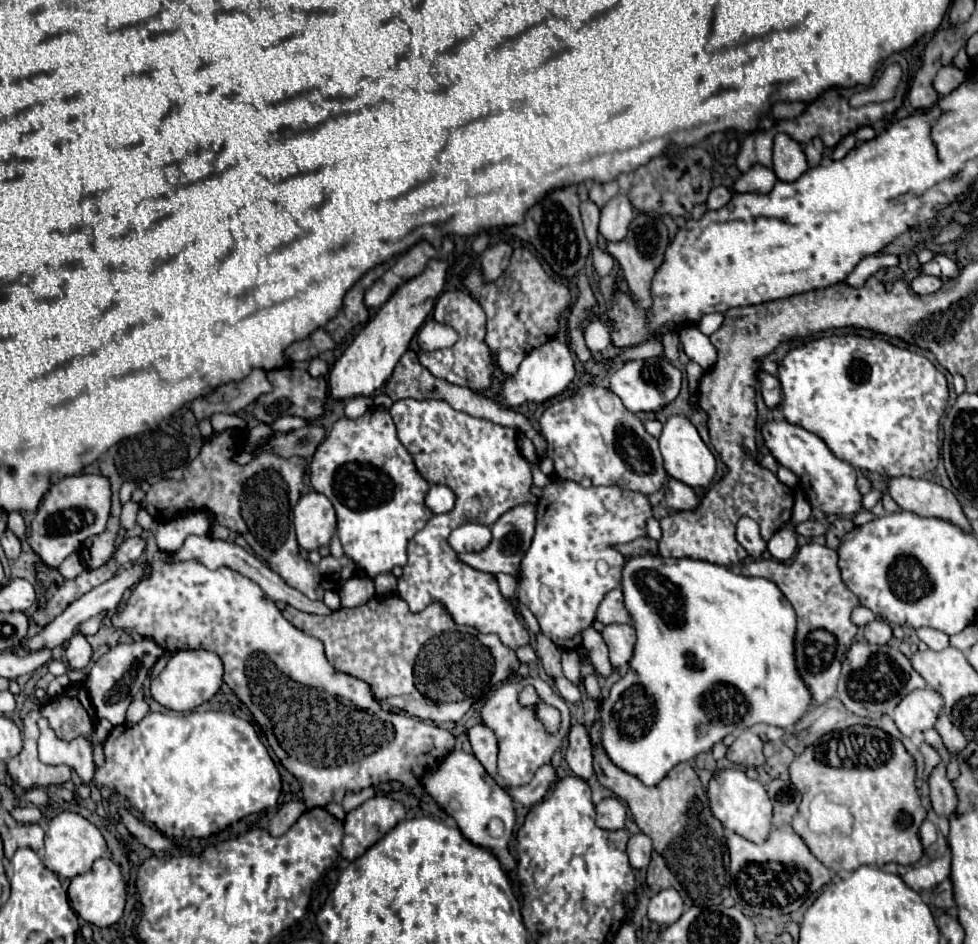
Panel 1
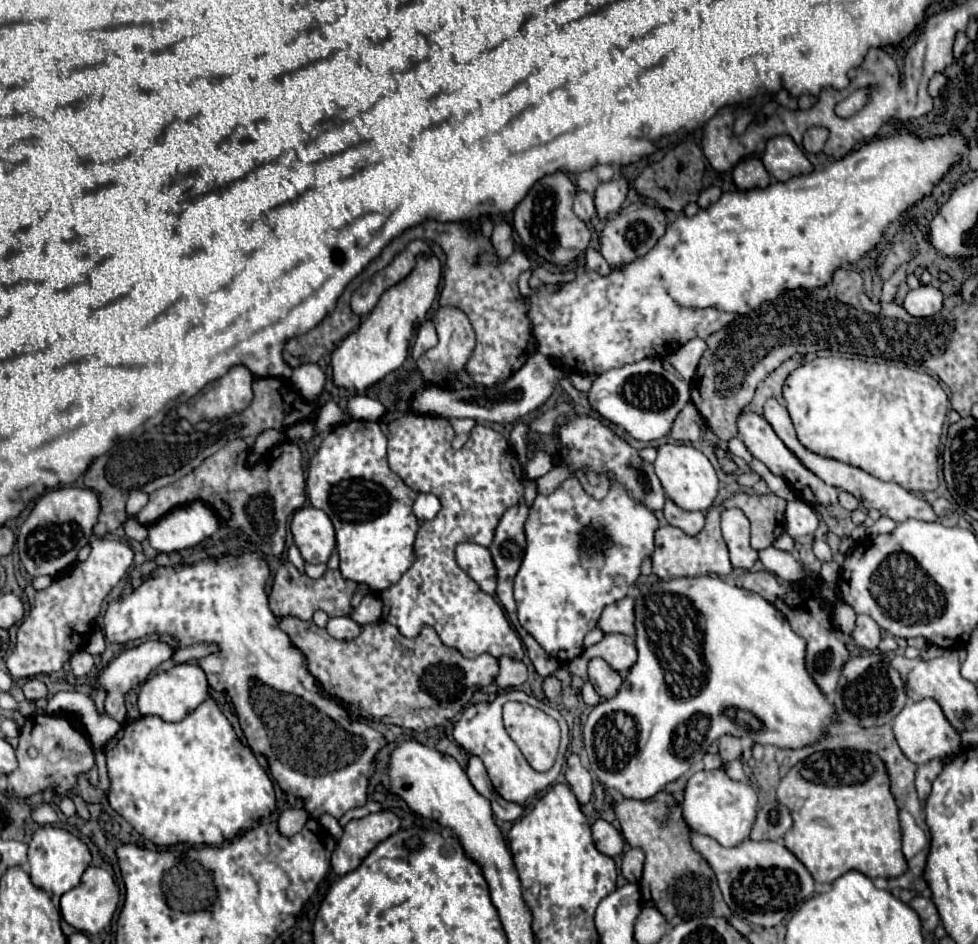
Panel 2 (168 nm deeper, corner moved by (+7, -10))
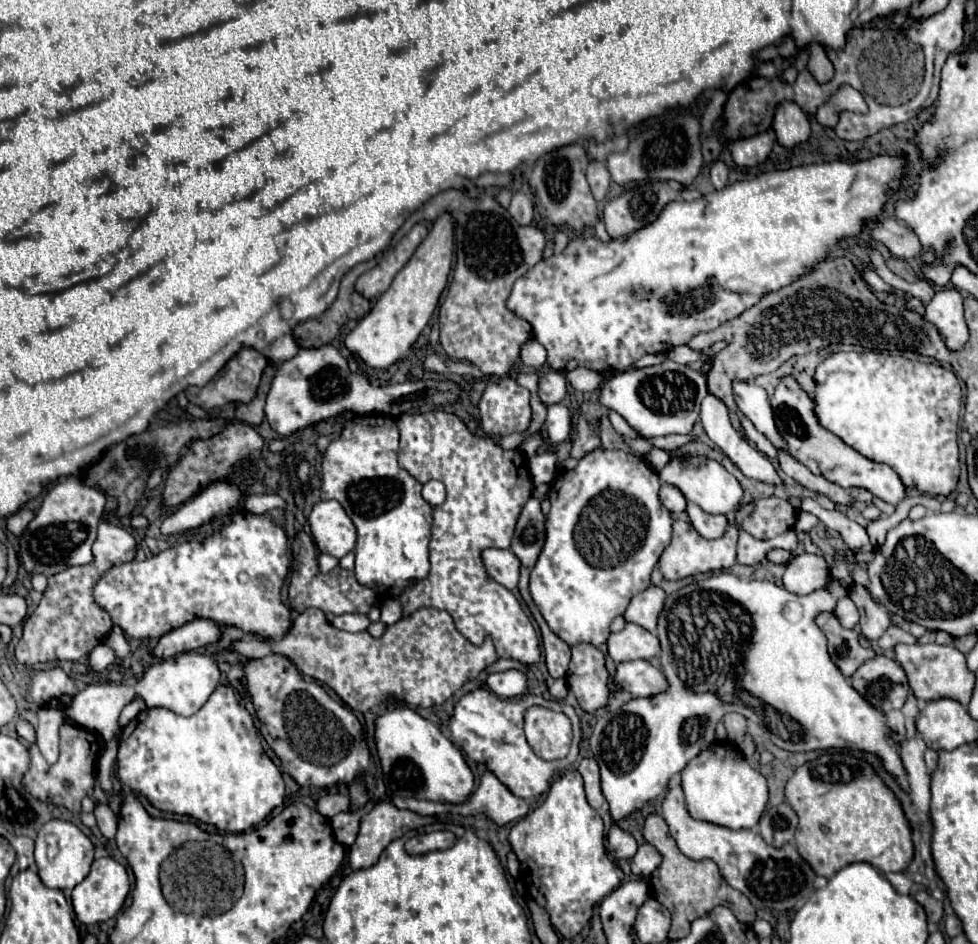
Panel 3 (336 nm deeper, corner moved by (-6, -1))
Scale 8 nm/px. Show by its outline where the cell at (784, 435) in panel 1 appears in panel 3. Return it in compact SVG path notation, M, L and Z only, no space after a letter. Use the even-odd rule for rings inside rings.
M735 383L735 401L739 411L755 425L757 431L761 431L777 449L787 451L785 439L779 435L775 419L773 419L773 409L769 405L769 397L763 387L753 385L753 383Z

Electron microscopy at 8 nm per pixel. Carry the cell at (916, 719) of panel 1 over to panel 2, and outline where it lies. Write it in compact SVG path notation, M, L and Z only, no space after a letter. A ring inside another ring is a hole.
M932 698L920 702L908 702L904 710L894 718L894 736L904 756L914 764L926 764L934 758L950 758L960 748L960 734L950 726L942 708Z

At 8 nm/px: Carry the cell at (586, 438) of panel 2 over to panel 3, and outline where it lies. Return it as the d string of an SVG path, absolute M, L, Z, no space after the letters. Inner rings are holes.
M663 483L661 489L659 489L659 499L661 503L669 509L669 511L675 511L675 513L681 513L685 511L685 497L683 493L675 487L675 485L669 485L669 483Z

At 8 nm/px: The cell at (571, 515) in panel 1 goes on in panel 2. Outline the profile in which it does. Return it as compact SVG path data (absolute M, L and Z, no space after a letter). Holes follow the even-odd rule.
M608 472L608 476L612 486L602 500L594 500L584 492L582 484L576 478L568 478L552 494L538 494L526 520L528 548L514 578L518 620L522 628L530 632L534 640L558 662L570 662L584 652L584 636L598 626L598 618L604 606L626 598L628 588L640 576L642 560L654 552L654 532L658 530L654 512L640 502L634 502L634 498L628 496L626 488L614 478L612 472ZM594 528L598 528L598 542L580 542L592 536Z

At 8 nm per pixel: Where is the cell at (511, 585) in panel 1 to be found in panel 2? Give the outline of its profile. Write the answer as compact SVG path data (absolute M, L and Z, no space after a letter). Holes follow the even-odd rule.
M464 542L456 548L458 566L480 586L482 592L494 594L496 592L496 566L488 548Z

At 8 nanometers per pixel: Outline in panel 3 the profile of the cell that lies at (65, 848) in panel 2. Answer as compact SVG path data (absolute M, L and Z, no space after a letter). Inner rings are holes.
M61 819L47 821L35 839L35 861L39 867L41 881L53 889L73 889L89 875L93 851L95 849L91 839L77 825Z

